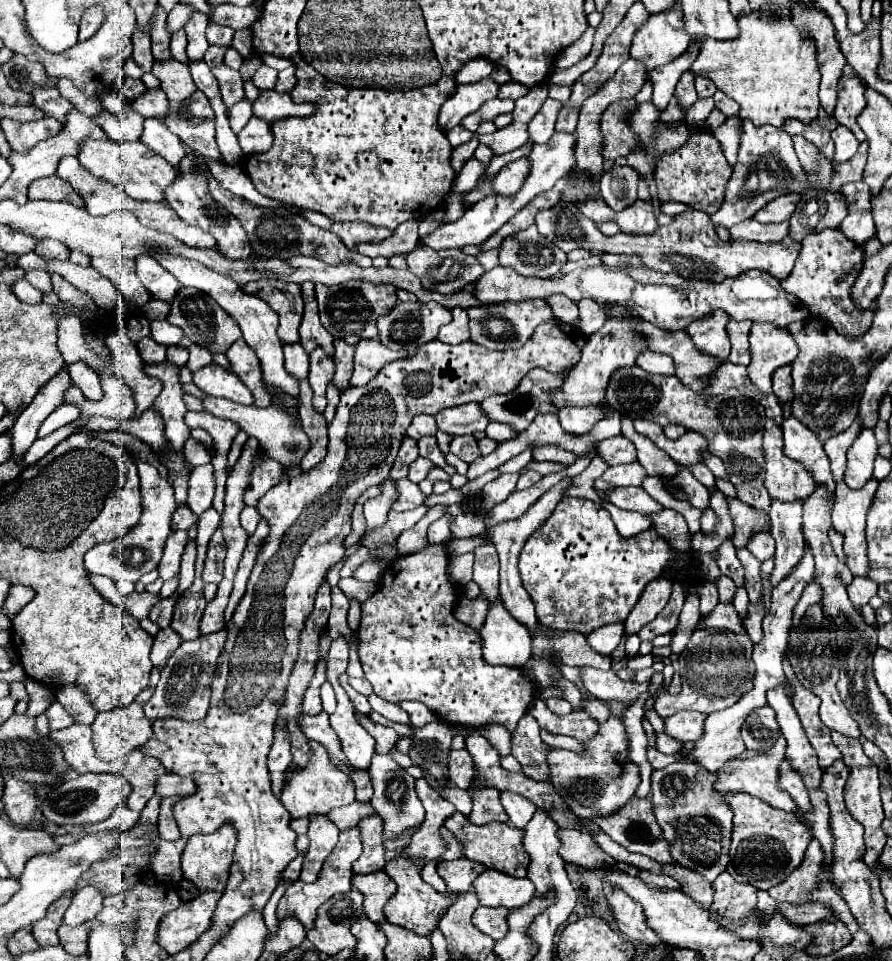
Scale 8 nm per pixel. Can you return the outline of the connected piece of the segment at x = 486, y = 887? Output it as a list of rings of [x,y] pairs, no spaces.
[[[484,870],[474,880],[474,892],[482,906],[516,910],[532,900],[534,884],[528,878],[510,878],[498,870]]]

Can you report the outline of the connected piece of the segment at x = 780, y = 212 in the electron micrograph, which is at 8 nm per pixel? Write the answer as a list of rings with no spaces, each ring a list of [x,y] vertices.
[[[790,192],[790,194],[782,194],[774,200],[770,200],[764,208],[760,208],[756,212],[756,220],[758,222],[764,222],[764,224],[770,224],[770,222],[784,222],[784,220],[790,220],[792,214],[794,214],[794,208],[796,204],[800,202],[802,194],[796,194],[796,192]]]

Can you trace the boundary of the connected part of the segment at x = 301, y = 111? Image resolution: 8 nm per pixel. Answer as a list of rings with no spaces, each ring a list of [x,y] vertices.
[[[274,90],[262,92],[258,96],[258,100],[252,104],[252,108],[254,108],[256,116],[260,116],[268,122],[276,122],[276,120],[288,118],[288,116],[310,116],[314,112],[314,106],[294,104],[290,96],[278,94]]]

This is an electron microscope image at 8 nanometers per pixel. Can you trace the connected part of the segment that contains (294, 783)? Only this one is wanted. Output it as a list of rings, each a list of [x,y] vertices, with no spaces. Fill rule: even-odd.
[[[310,742],[310,746],[314,750],[312,760],[302,768],[300,774],[292,776],[292,780],[288,780],[282,790],[280,800],[292,818],[304,818],[310,814],[328,814],[332,808],[340,808],[340,806],[352,804],[356,800],[354,784],[350,782],[346,772],[342,772],[340,768],[336,768],[330,762],[326,748],[318,742]]]

